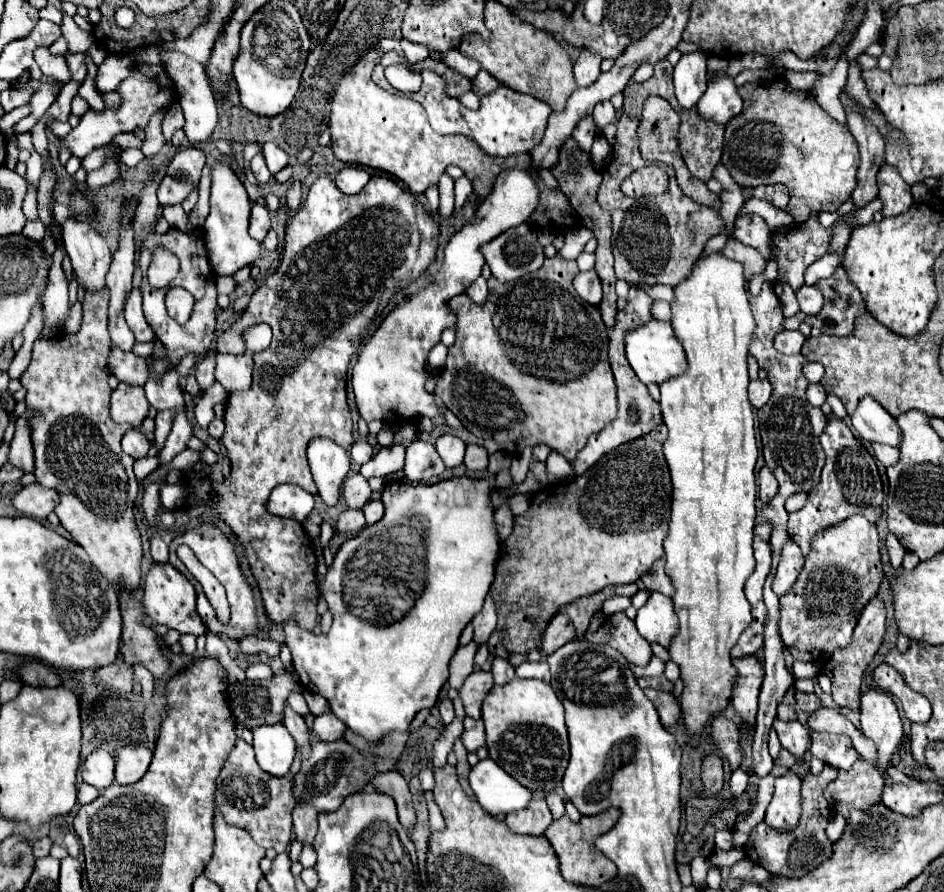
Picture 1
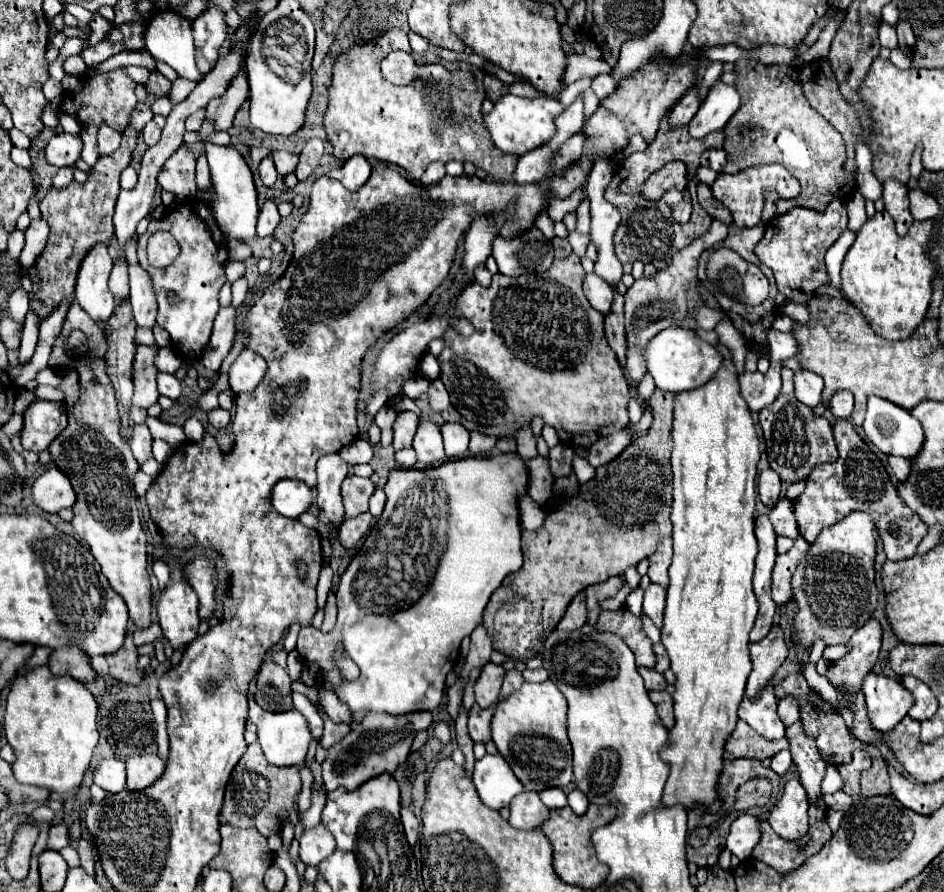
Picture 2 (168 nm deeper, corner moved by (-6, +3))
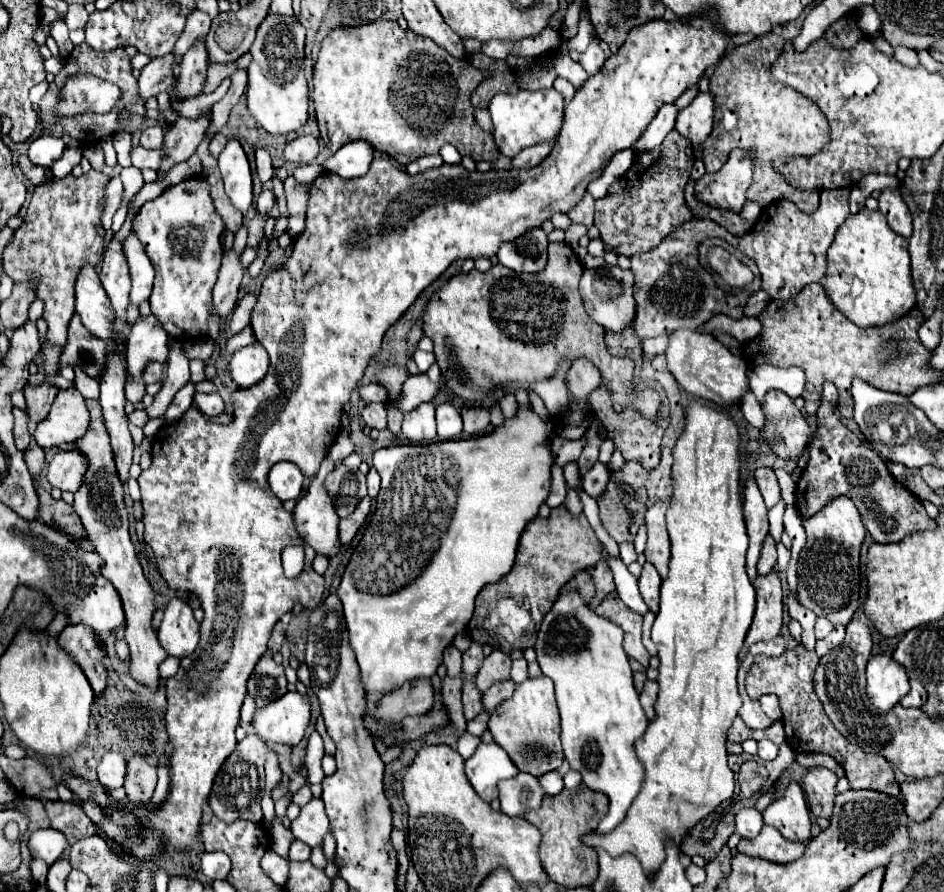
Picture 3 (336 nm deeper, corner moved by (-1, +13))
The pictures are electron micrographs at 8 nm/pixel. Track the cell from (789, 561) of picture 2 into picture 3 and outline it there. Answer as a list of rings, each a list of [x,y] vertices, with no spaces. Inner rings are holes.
[[[768,535],[758,561],[758,575],[768,575],[774,571],[774,567],[776,567],[776,541]]]

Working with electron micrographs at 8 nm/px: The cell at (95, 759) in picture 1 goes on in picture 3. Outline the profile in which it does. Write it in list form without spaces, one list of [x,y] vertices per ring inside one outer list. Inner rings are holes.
[[[106,753],[100,759],[96,773],[98,773],[98,781],[104,787],[122,787],[126,775],[126,759],[120,753]]]

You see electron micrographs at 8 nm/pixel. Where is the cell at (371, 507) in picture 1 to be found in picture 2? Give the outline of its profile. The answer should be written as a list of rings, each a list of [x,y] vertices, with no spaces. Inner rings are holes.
[[[377,487],[375,493],[373,493],[373,497],[371,497],[371,501],[369,501],[369,513],[373,517],[379,517],[381,511],[383,511],[383,507],[385,507],[385,491]]]

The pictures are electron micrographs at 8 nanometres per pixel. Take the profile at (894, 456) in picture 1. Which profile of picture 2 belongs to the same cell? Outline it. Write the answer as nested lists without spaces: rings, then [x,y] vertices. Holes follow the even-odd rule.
[[[889,457],[889,465],[895,473],[895,477],[899,481],[907,481],[909,479],[909,473],[911,473],[911,461],[909,459],[903,459],[903,457]]]

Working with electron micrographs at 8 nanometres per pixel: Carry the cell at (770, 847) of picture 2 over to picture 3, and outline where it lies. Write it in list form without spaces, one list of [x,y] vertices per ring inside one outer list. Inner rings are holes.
[[[764,825],[760,835],[754,839],[742,839],[738,843],[738,851],[750,857],[760,857],[772,863],[792,863],[796,859],[800,859],[804,855],[806,845],[812,839],[806,841],[788,841],[786,837],[782,837],[780,833],[776,833],[774,827]]]

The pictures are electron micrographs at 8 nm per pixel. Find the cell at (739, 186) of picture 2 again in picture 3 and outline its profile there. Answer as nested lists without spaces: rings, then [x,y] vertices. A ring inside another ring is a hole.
[[[734,149],[726,165],[716,173],[704,173],[696,181],[696,195],[714,205],[740,213],[746,203],[746,191],[754,179],[754,159],[750,151]]]

